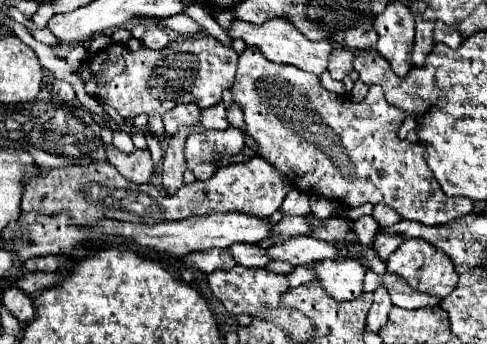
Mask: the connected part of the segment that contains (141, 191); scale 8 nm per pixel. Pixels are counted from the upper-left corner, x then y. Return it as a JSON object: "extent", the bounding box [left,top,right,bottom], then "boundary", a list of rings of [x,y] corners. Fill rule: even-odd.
{"extent":[23,156,291,226],"boundary":[[[261,156],[249,162],[219,168],[209,180],[181,186],[173,196],[161,196],[153,184],[135,184],[123,178],[109,162],[91,162],[89,166],[67,166],[41,172],[25,186],[23,212],[61,214],[65,212],[75,226],[91,226],[99,218],[115,218],[121,222],[165,222],[201,216],[209,212],[243,212],[255,216],[271,216],[277,212],[291,190],[291,182]]]}

